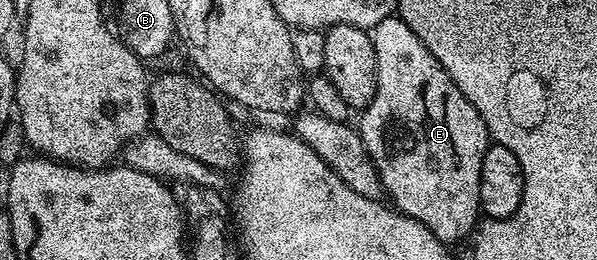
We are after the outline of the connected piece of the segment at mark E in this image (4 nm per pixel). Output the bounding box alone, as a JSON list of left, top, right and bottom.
[359,16,491,244]

